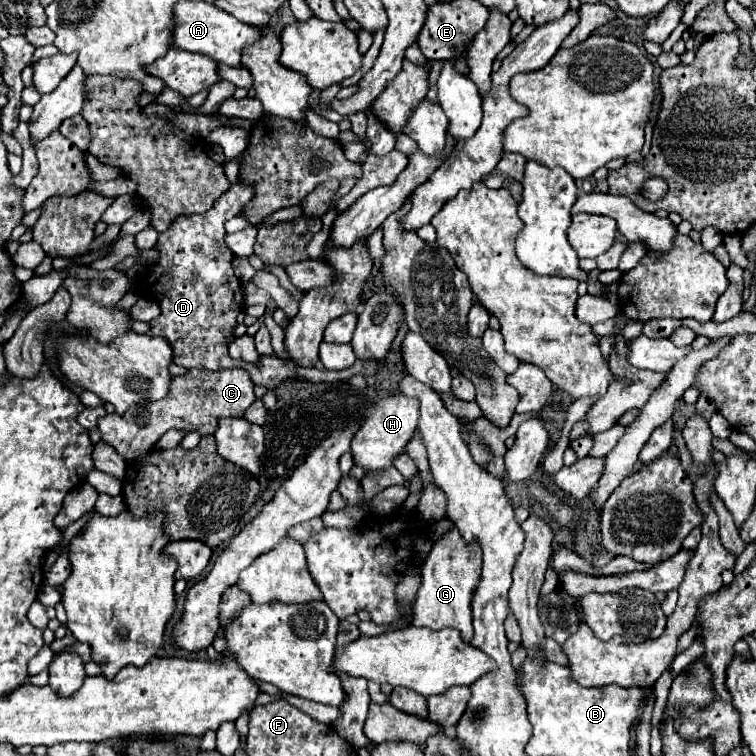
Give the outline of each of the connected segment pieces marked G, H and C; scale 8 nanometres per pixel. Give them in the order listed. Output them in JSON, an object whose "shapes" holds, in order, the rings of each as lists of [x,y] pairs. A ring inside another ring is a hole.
{"shapes":[[[[452,526],[446,534],[442,534],[438,540],[434,540],[426,562],[420,568],[422,588],[418,590],[418,596],[414,602],[412,624],[426,626],[430,630],[458,628],[462,632],[462,638],[466,642],[470,642],[474,636],[472,596],[480,582],[480,564],[482,564],[482,560],[480,560],[478,544],[464,542],[464,538],[456,530],[456,526]]],[[[400,394],[382,398],[378,404],[374,404],[366,412],[366,420],[352,440],[354,464],[364,468],[364,472],[368,472],[368,474],[390,468],[394,458],[400,452],[404,452],[406,444],[416,434],[416,424],[418,424],[418,404],[416,404],[416,400],[400,396]]],[[[242,368],[232,370],[188,370],[182,376],[176,376],[170,386],[170,396],[152,404],[142,404],[130,408],[124,416],[108,414],[100,420],[98,430],[102,440],[110,444],[126,462],[138,460],[142,454],[150,452],[152,446],[160,440],[160,436],[172,428],[182,432],[200,432],[202,436],[214,434],[218,420],[224,416],[244,416],[244,412],[256,402],[254,382],[250,374]],[[154,404],[162,404],[162,408],[154,408]]]]}

